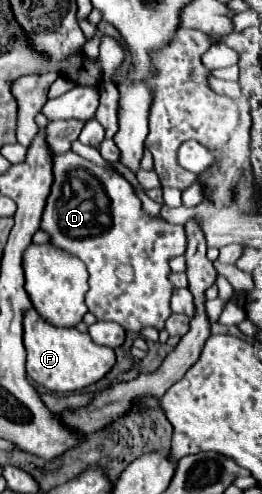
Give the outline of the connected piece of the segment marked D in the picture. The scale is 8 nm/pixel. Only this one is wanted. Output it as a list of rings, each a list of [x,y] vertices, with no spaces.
[[[74,151],[56,155],[54,185],[42,215],[42,231],[50,235],[50,245],[78,257],[86,265],[90,289],[86,291],[84,301],[98,321],[116,321],[126,331],[140,331],[140,327],[148,325],[164,329],[164,321],[172,315],[170,297],[174,289],[168,263],[172,257],[184,255],[188,239],[182,225],[172,225],[160,217],[146,215],[132,185],[124,177],[82,159]]]

